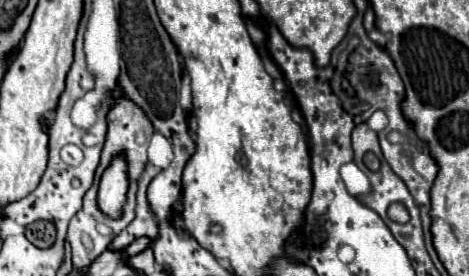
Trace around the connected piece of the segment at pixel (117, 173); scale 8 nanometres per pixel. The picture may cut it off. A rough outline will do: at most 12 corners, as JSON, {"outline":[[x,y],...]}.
{"outline":[[116,155],[98,183],[98,207],[120,219],[128,193],[128,161]]}

